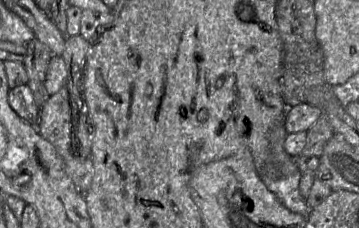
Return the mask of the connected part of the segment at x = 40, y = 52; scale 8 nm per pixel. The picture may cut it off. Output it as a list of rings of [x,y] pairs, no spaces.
[[[36,37],[26,45],[23,65],[28,76],[27,85],[31,89],[36,105],[41,108],[50,96],[44,86],[48,63],[53,56],[47,46]]]

